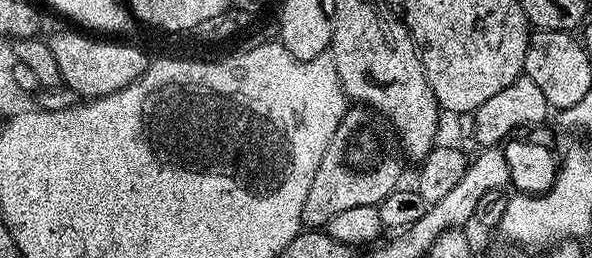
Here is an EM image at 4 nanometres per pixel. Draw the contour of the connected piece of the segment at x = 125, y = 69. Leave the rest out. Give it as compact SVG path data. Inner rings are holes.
M76 31L58 32L50 39L50 46L54 61L58 61L58 73L63 85L76 90L85 100L118 93L118 89L130 85L147 69L149 56L144 56L138 48L131 47L128 43L99 43L98 40L91 39L96 38L91 34Z

